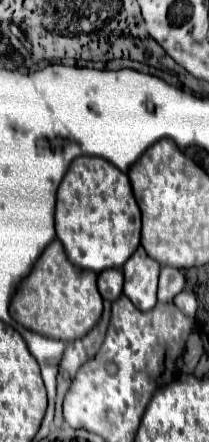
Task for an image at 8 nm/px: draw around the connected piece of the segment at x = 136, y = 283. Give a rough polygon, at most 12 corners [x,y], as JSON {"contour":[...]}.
{"contour":[[142,247],[124,263],[124,295],[156,305],[160,265]]}

